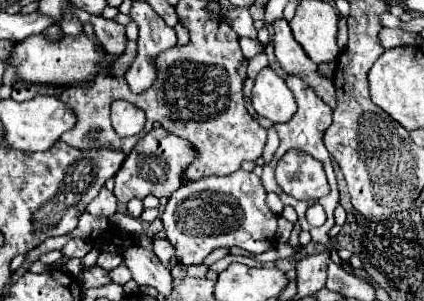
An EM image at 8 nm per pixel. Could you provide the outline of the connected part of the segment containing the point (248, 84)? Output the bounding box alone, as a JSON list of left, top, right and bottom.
[243,78,259,118]

